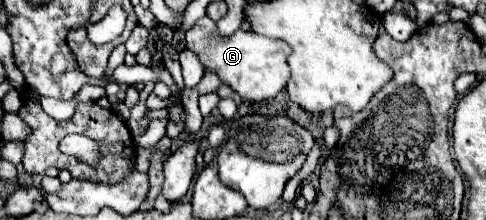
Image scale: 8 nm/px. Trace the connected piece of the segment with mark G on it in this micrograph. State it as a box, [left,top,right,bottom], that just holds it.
[186,16,290,102]

